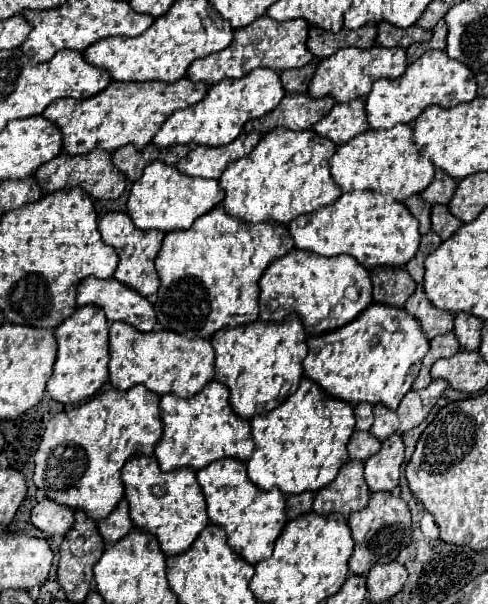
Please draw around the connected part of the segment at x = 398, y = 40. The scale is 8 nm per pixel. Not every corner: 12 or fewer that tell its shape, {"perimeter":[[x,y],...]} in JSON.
{"perimeter":[[377,25],[375,45],[407,49],[411,43],[429,41],[433,31],[417,25],[399,29]]}

